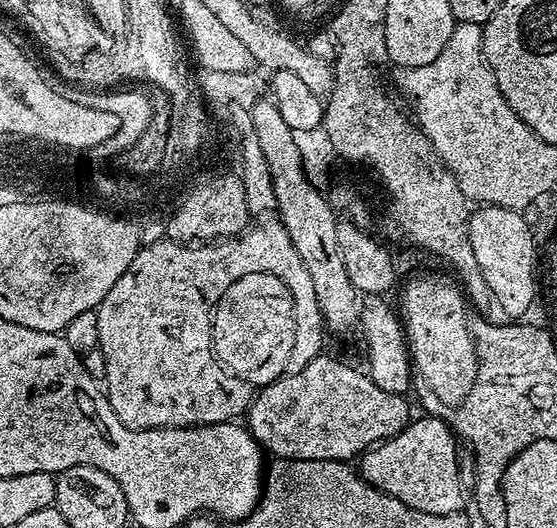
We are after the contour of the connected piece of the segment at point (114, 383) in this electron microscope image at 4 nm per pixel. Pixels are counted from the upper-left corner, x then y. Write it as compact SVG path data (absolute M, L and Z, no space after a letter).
M273 219L273 221L266 222L265 225L254 225L245 228L239 235L232 235L227 239L216 239L211 243L192 244L161 239L161 241L154 242L153 245L145 244L136 252L136 257L130 263L130 267L126 267L122 279L118 279L118 283L114 283L114 287L110 287L106 299L102 299L102 303L96 309L96 314L98 315L98 339L100 340L98 347L106 359L106 375L103 384L106 386L110 407L114 407L114 415L118 415L118 419L122 419L126 428L166 429L178 426L212 425L214 422L234 419L234 411L214 411L214 397L198 397L198 381L192 381L192 375L196 375L196 371L200 367L204 367L204 361L208 361L208 357L204 355L204 353L208 353L209 349L208 343L204 343L204 333L209 331L208 305L212 305L212 301L216 301L216 293L220 293L220 289L224 289L224 285L228 285L228 281L232 281L232 277L240 277L240 273L252 273L252 269L276 271L276 261L296 261L300 258L283 221Z

